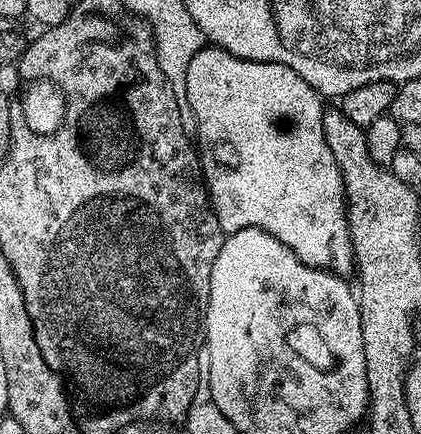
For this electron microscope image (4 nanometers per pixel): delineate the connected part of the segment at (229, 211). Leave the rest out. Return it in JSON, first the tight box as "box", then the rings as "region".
{"box":[183,45,354,277],"region":[[[205,45],[199,53],[190,61],[190,65],[184,74],[183,98],[188,98],[186,107],[196,114],[196,133],[194,139],[198,144],[200,167],[204,174],[204,182],[207,184],[208,198],[212,201],[212,207],[218,217],[218,225],[225,233],[241,231],[247,227],[257,227],[282,241],[294,252],[300,260],[311,267],[321,267],[324,271],[331,271],[333,275],[348,277],[353,274],[354,260],[352,258],[352,242],[348,232],[348,212],[344,202],[344,182],[342,173],[338,169],[338,161],[334,161],[334,153],[330,153],[330,145],[326,145],[326,137],[322,133],[322,117],[326,107],[322,105],[321,96],[294,69],[277,63],[259,63],[249,59],[234,57],[229,51],[223,51],[221,47]]]}

